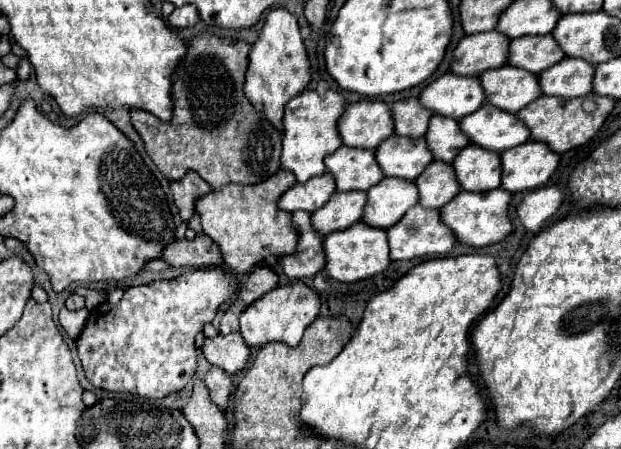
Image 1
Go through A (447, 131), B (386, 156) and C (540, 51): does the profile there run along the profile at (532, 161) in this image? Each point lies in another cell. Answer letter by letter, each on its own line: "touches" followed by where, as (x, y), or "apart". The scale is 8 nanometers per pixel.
A: apart
B: apart
C: apart

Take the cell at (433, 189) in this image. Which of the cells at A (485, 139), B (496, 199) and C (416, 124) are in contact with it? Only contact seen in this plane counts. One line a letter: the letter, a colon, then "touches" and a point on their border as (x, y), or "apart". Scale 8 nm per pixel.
A: apart
B: touches (450, 200)
C: apart

